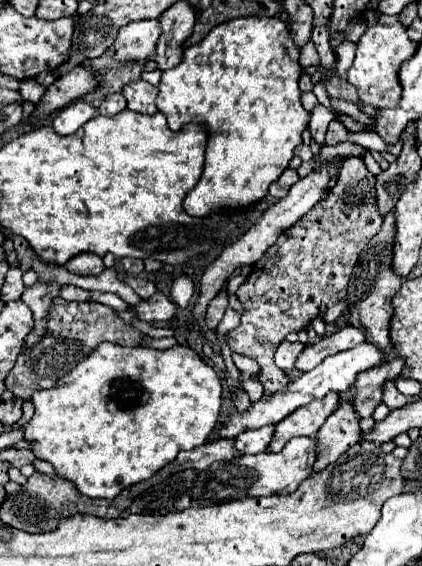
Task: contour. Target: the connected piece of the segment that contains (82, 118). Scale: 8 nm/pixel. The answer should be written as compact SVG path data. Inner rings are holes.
M75 101L61 109L53 119L53 129L59 135L73 135L81 125L97 115L97 109L85 101Z

